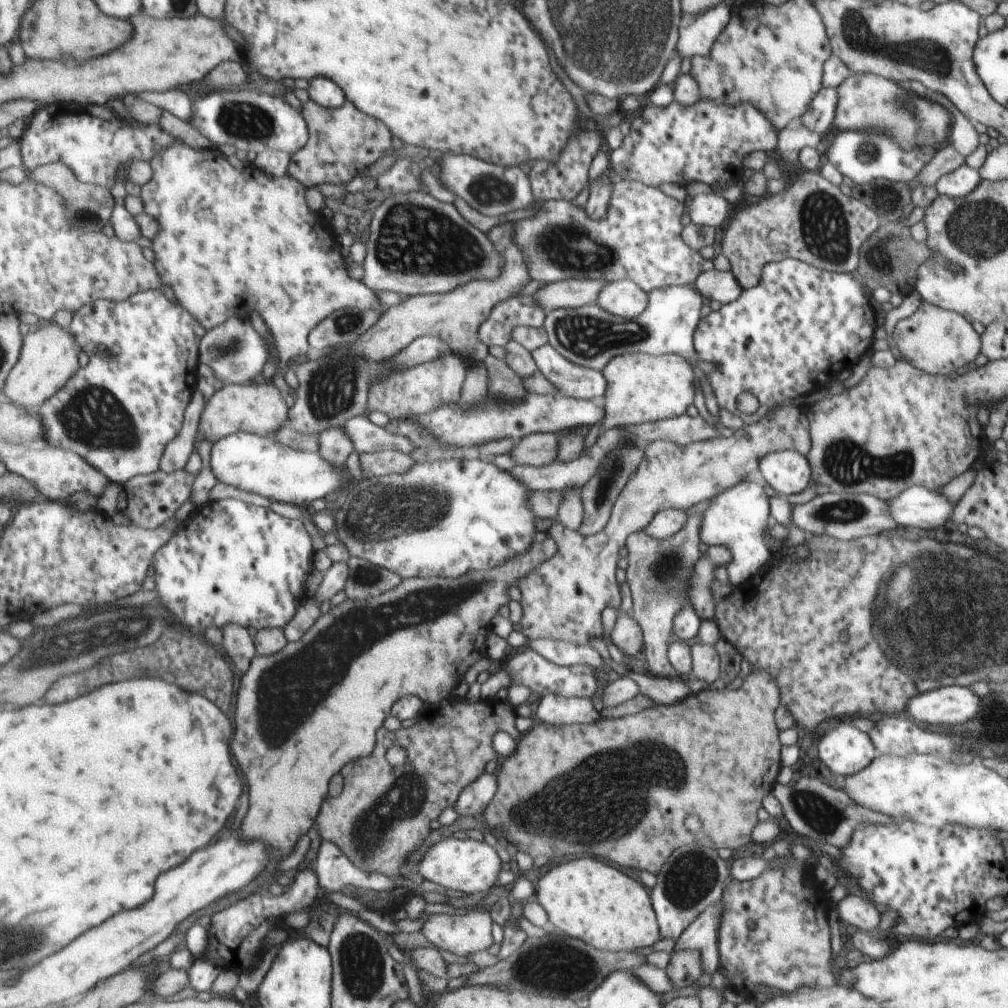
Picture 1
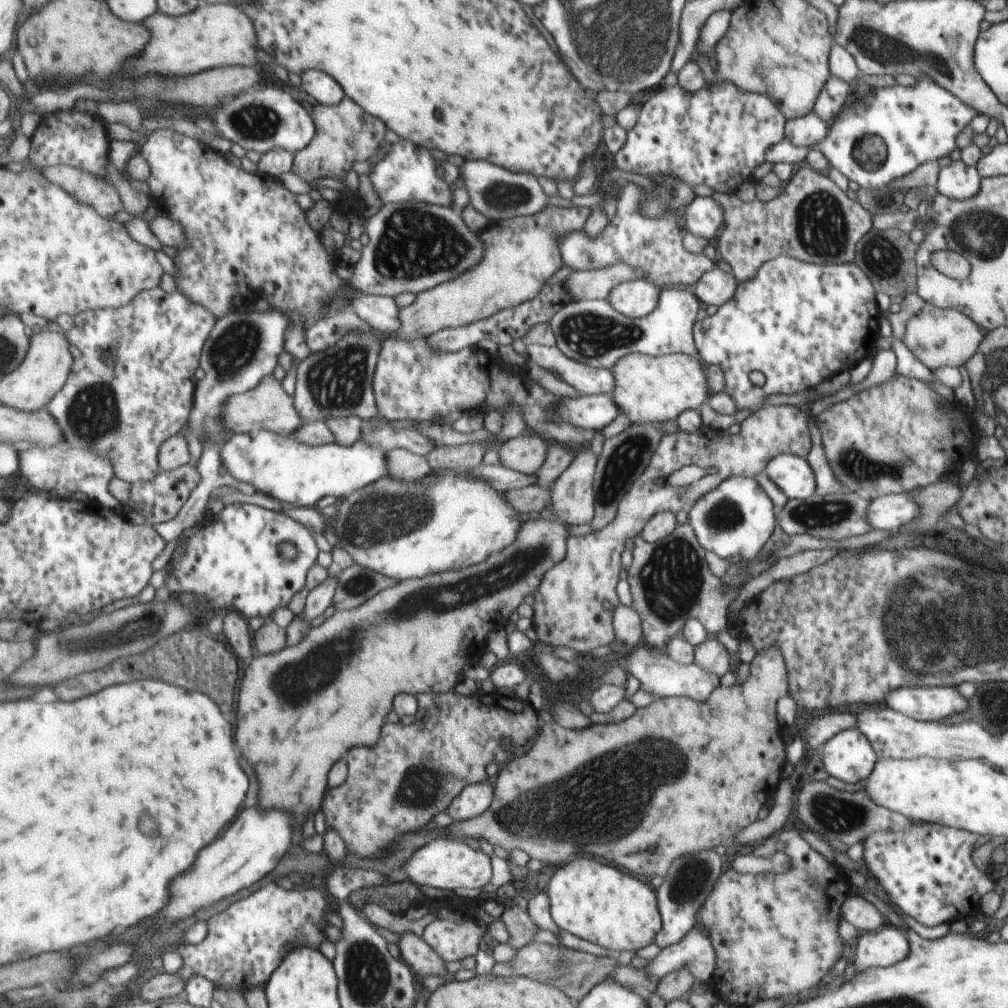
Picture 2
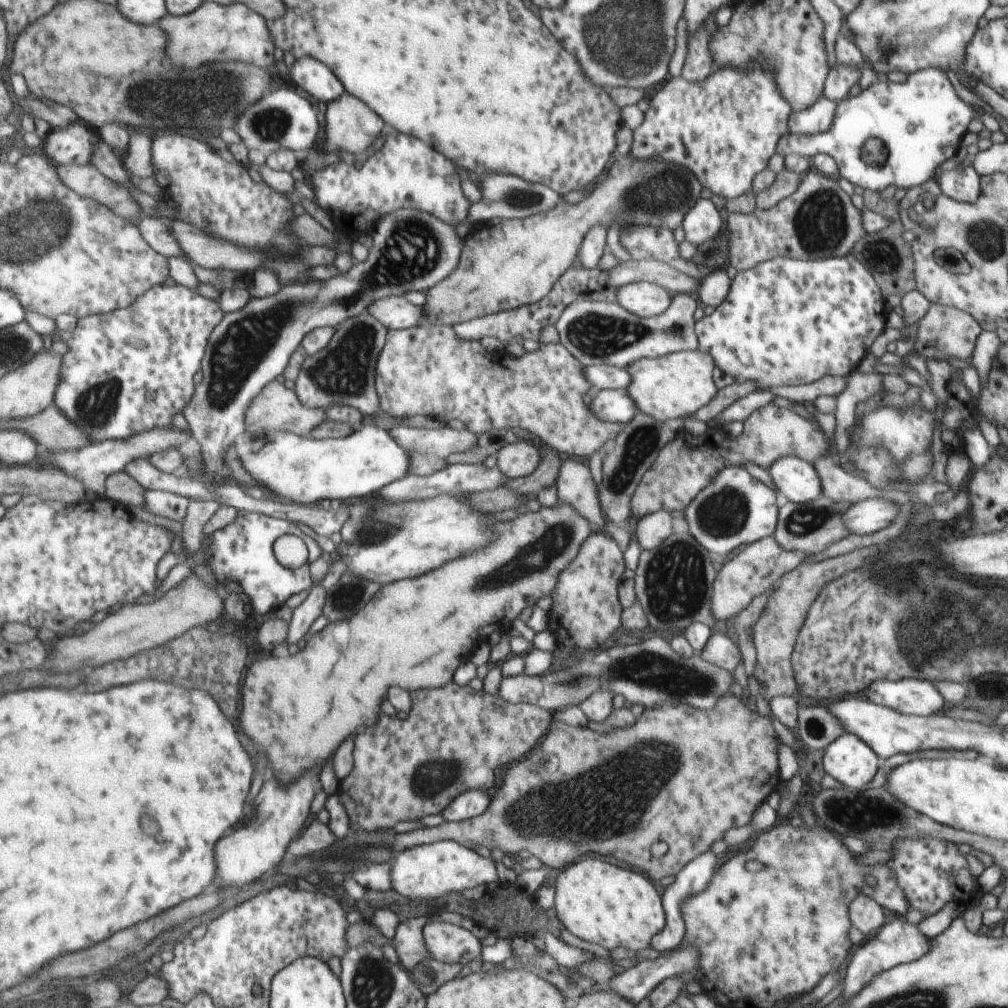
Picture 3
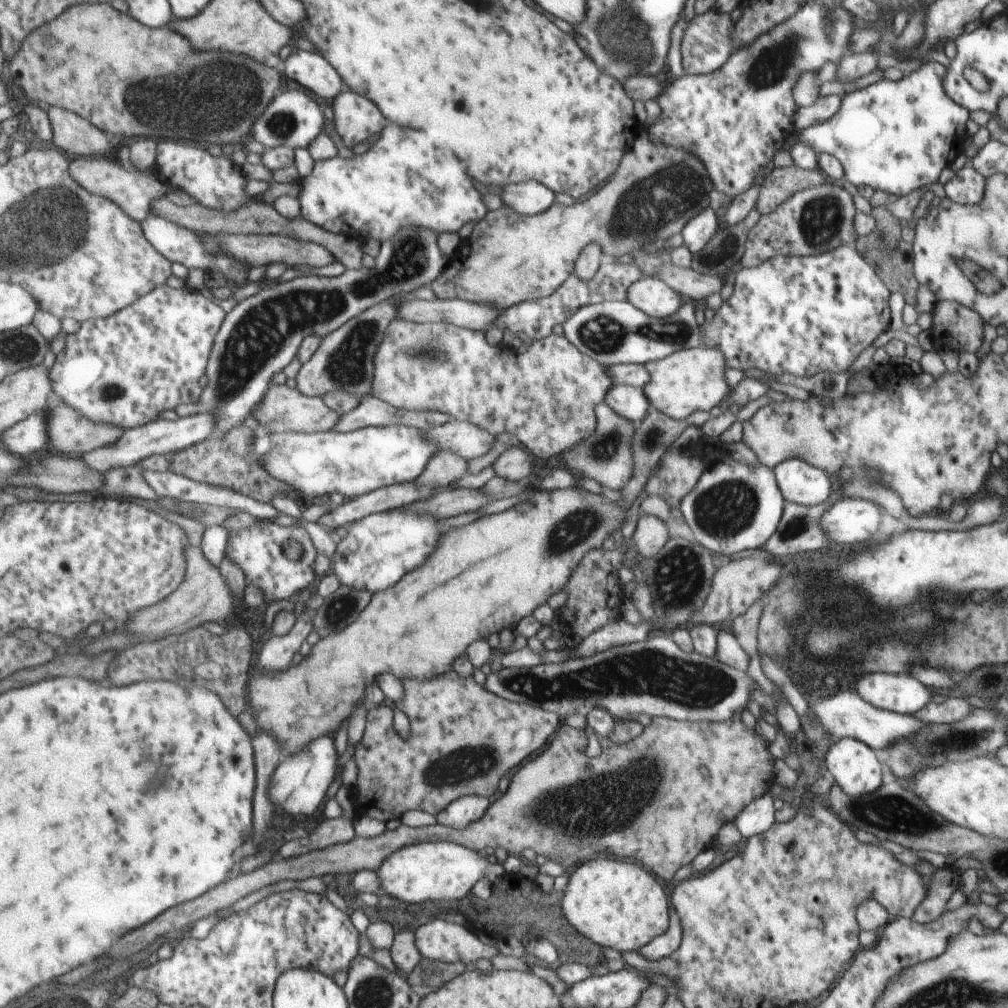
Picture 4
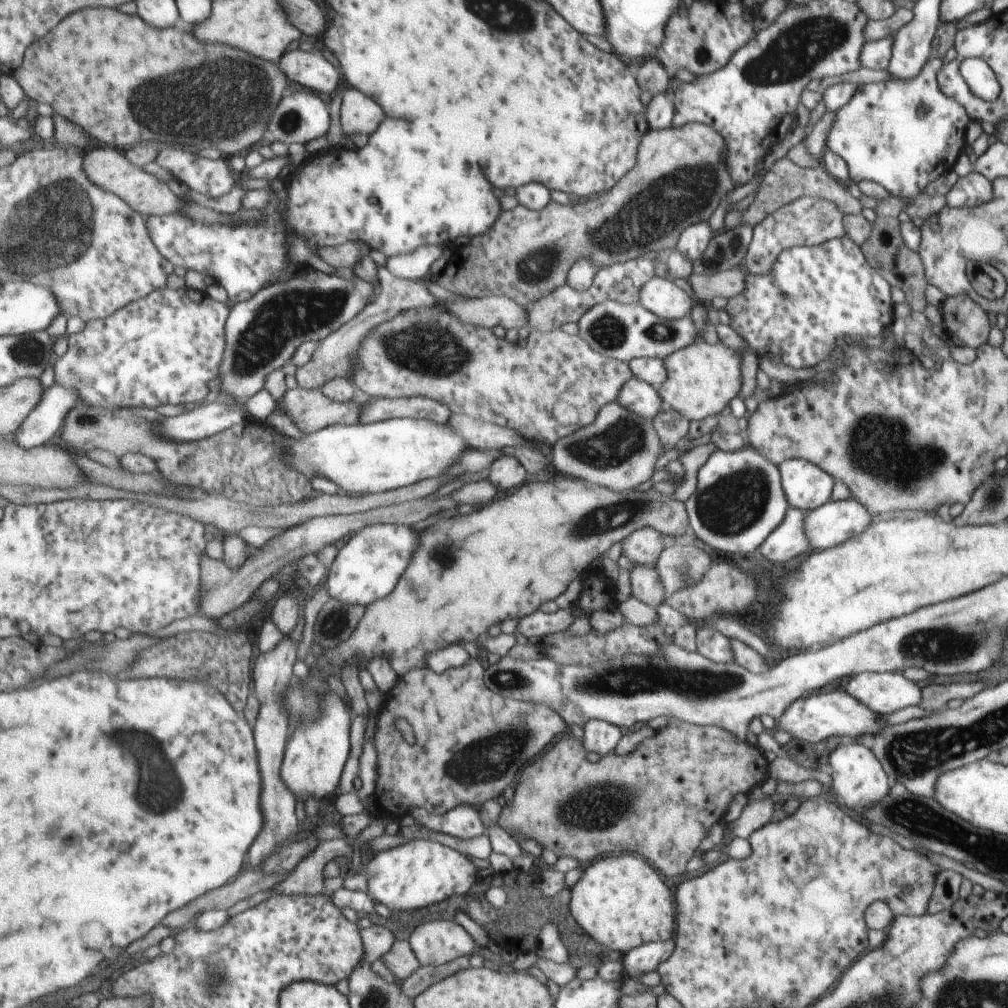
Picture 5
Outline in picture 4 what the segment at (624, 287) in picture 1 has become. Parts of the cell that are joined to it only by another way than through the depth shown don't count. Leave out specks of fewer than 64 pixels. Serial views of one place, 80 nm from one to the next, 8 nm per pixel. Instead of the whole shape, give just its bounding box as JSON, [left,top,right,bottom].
[625,277,683,317]

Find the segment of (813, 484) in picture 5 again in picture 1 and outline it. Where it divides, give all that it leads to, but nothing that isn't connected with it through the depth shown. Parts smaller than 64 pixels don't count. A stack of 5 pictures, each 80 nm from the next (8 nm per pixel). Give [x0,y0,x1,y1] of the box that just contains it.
[758,451,812,498]

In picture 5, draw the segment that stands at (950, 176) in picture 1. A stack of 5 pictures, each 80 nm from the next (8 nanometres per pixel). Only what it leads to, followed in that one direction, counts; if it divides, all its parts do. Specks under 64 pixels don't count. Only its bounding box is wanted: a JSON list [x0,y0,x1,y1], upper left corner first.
[946,171,992,207]

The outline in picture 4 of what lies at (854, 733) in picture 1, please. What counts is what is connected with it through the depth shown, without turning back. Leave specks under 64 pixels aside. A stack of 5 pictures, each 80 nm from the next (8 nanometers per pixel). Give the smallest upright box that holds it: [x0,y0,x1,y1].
[824,737,881,798]

